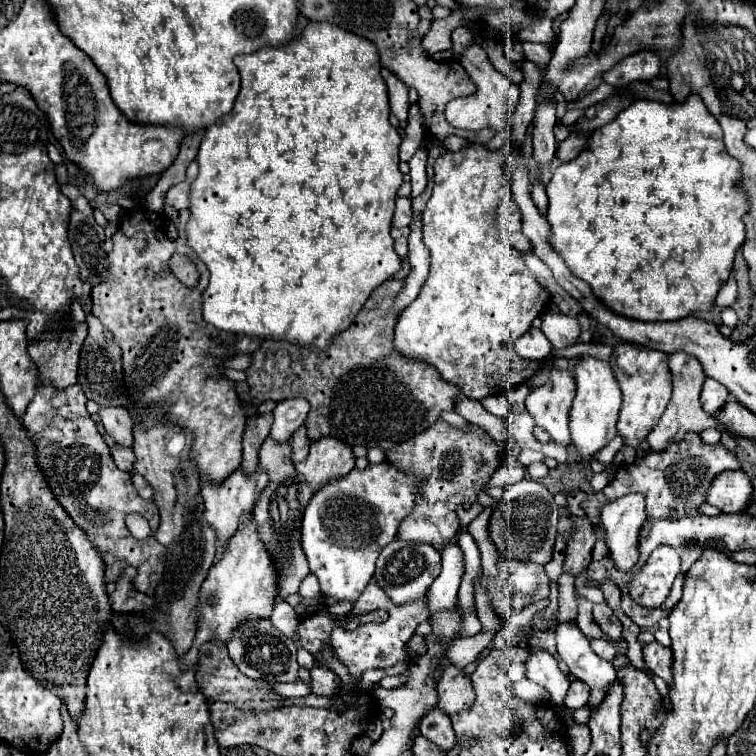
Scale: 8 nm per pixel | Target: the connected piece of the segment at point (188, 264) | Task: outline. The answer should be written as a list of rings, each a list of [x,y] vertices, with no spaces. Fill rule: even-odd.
[[[174,254],[170,258],[170,272],[178,280],[182,280],[184,286],[192,286],[192,288],[198,284],[198,278],[200,278],[194,262],[188,256],[180,256],[180,254]]]

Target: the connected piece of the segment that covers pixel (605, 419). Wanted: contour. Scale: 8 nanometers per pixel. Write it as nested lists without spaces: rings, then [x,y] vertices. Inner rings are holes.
[[[586,356],[584,362],[580,362],[574,370],[576,378],[576,398],[570,408],[570,436],[572,444],[578,448],[582,456],[594,456],[598,450],[602,450],[614,436],[616,436],[616,422],[618,422],[618,410],[622,404],[620,386],[614,380],[614,372],[608,362],[594,360]]]

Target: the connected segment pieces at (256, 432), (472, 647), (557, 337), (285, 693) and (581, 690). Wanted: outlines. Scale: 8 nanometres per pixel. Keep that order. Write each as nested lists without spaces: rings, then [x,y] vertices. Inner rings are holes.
[[[258,414],[248,420],[244,432],[244,456],[242,456],[242,470],[246,474],[254,474],[258,468],[258,450],[266,436],[270,434],[270,426],[274,422],[272,414]]]
[[[482,632],[482,634],[476,634],[472,638],[456,638],[448,648],[448,654],[446,654],[448,662],[464,668],[466,664],[474,662],[484,648],[490,646],[494,636],[496,636],[494,632]]]
[[[550,304],[548,310],[550,312],[542,314],[542,318],[544,318],[542,332],[550,340],[552,348],[554,350],[560,350],[560,348],[566,348],[566,346],[576,344],[576,340],[580,336],[580,324],[578,324],[578,320],[562,314],[556,308],[556,304]]]
[[[298,679],[296,682],[276,683],[273,687],[276,694],[283,697],[302,697],[311,692],[309,686]]]
[[[572,680],[570,682],[570,690],[566,694],[566,708],[578,710],[580,706],[584,706],[590,700],[590,688],[582,682],[582,680]]]

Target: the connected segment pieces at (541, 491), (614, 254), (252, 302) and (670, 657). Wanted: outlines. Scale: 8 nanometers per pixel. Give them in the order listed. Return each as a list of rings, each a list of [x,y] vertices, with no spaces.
[[[524,478],[516,484],[504,486],[504,494],[490,516],[490,540],[496,550],[508,554],[508,558],[532,560],[546,566],[552,560],[552,550],[558,534],[558,516],[560,512],[550,490],[532,478]]]
[[[690,94],[684,102],[672,102],[672,104],[664,104],[658,100],[636,100],[628,108],[620,110],[610,124],[602,126],[600,130],[594,130],[588,138],[586,148],[578,154],[578,158],[560,164],[554,170],[554,176],[546,186],[546,194],[550,198],[546,216],[552,226],[550,242],[554,244],[556,252],[562,256],[566,266],[572,270],[572,274],[588,282],[592,292],[616,314],[642,322],[680,320],[684,316],[694,314],[696,310],[710,310],[720,284],[730,276],[736,250],[742,246],[746,234],[742,218],[750,208],[748,196],[742,188],[738,188],[738,184],[740,184],[740,162],[726,152],[726,146],[722,142],[722,128],[716,122],[716,118],[708,112],[698,94]]]
[[[330,22],[308,24],[298,38],[292,38],[282,46],[264,46],[252,54],[238,54],[234,64],[242,76],[242,88],[230,114],[214,122],[200,144],[198,164],[200,174],[192,182],[190,190],[190,222],[186,226],[188,246],[210,270],[210,284],[204,292],[202,316],[208,324],[224,332],[248,334],[256,338],[280,338],[298,346],[318,346],[326,350],[334,334],[346,330],[358,310],[364,306],[372,290],[392,278],[400,270],[400,256],[394,252],[394,240],[390,236],[396,192],[402,184],[402,172],[398,168],[398,148],[402,142],[400,132],[390,124],[390,104],[386,82],[380,76],[378,48],[366,40],[334,26]]]
[[[658,642],[644,646],[644,662],[656,676],[660,676],[670,686],[670,682],[674,680],[670,674],[670,662],[674,662],[674,654],[670,654],[670,648]]]

